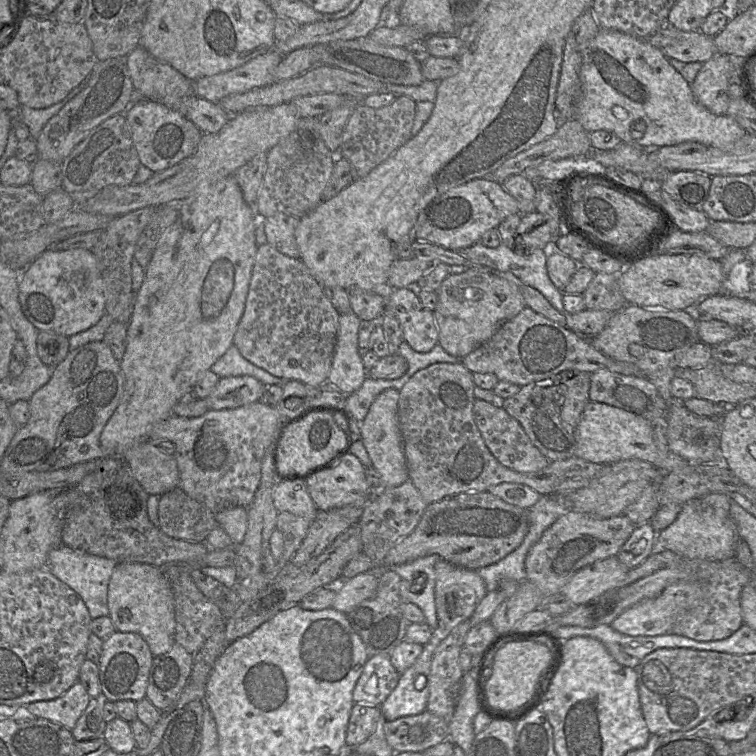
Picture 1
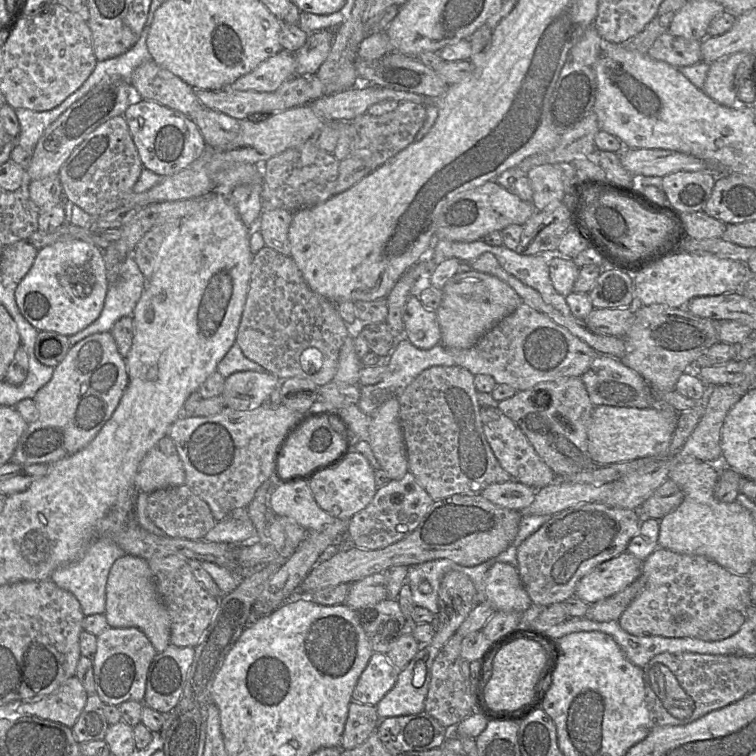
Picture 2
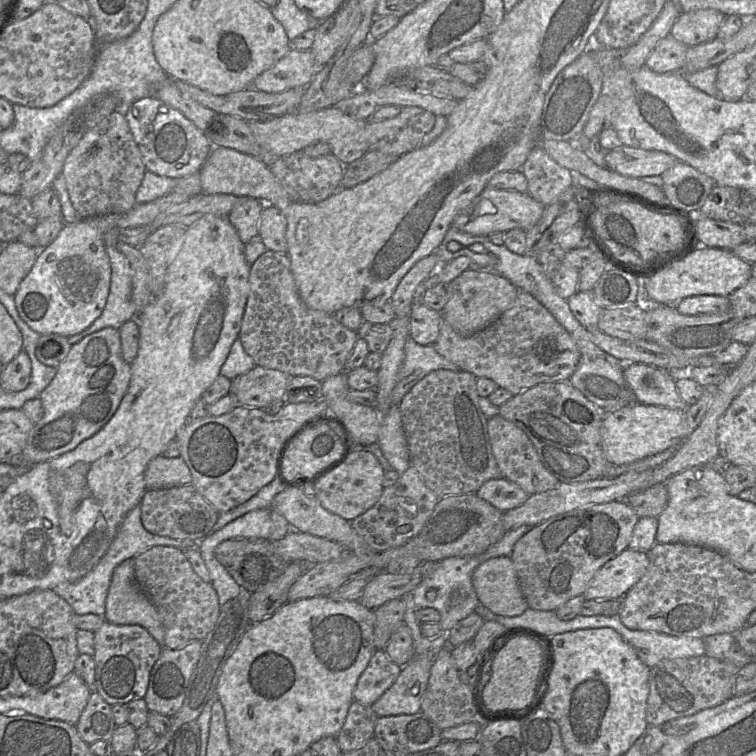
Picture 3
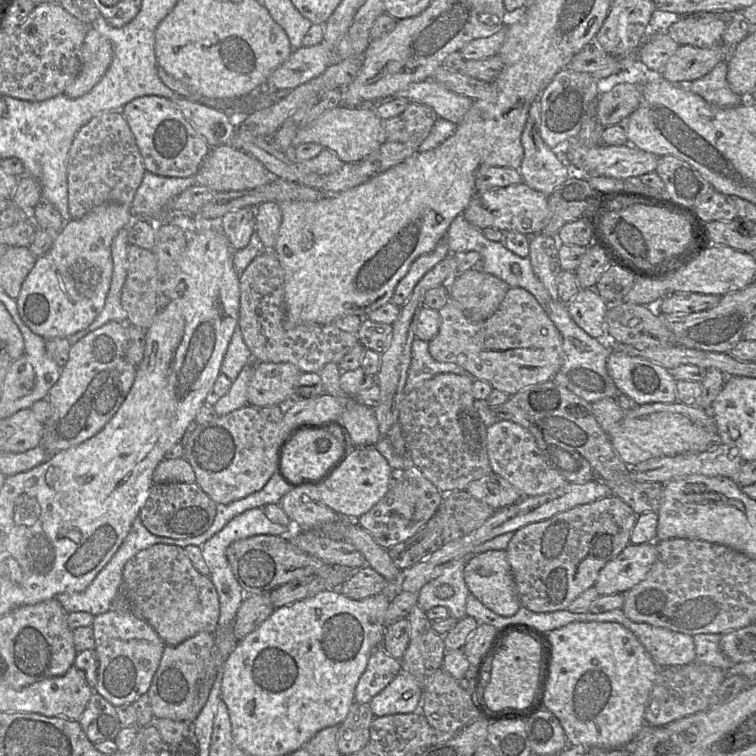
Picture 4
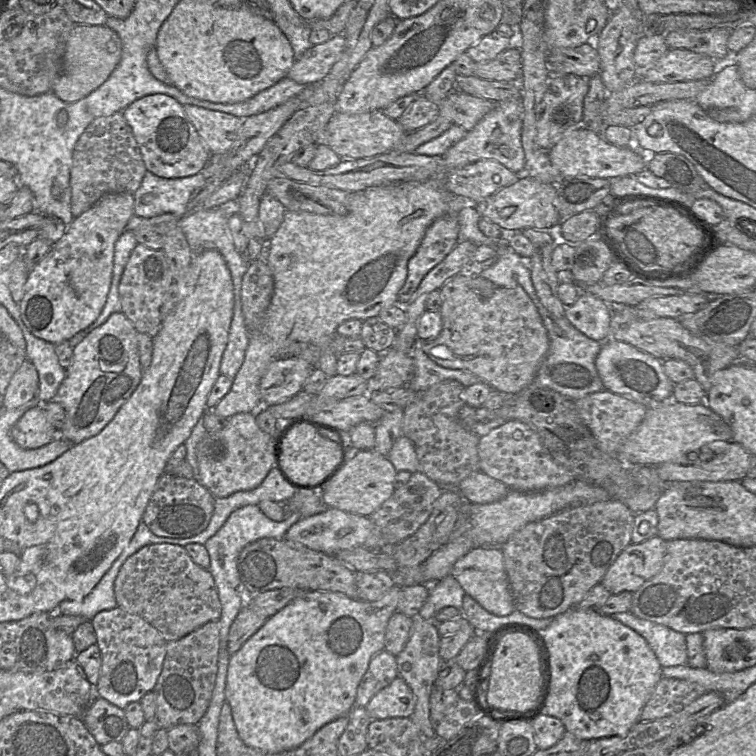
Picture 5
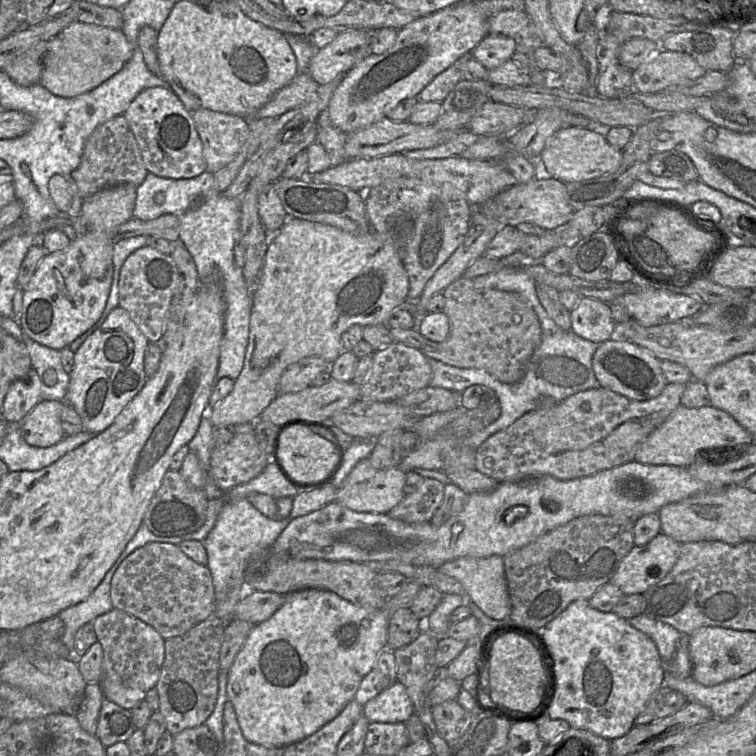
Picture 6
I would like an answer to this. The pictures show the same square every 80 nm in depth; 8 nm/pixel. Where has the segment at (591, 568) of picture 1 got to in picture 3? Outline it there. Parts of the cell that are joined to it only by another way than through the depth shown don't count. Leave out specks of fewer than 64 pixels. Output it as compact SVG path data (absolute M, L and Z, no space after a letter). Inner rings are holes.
M627 548L598 569L582 595L585 599L621 600L648 565L648 552Z

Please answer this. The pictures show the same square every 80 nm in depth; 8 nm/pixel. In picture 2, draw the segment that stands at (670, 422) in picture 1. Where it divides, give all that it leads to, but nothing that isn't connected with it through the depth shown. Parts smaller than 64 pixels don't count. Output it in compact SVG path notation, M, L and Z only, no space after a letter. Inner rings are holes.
M598 354L590 369L581 376L588 396L594 406L650 408L654 406L654 393L650 385L634 370L625 366L620 359Z

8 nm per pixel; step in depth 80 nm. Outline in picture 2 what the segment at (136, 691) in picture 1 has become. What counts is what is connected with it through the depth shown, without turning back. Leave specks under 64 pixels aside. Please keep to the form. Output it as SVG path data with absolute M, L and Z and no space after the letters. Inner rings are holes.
M108 628L97 636L97 651L93 659L94 680L96 693L99 698L108 705L118 706L129 700L144 701L146 692L146 680L149 667L157 655L148 637L138 628Z

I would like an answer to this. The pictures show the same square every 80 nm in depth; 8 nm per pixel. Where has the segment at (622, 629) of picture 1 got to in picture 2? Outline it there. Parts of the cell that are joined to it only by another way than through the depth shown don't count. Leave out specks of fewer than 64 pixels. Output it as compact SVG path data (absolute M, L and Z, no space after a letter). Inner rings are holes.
M657 547L643 561L640 577L643 577L642 590L618 619L621 628L633 635L697 638L726 612L749 613L753 608L749 577L735 574L704 556L679 554Z

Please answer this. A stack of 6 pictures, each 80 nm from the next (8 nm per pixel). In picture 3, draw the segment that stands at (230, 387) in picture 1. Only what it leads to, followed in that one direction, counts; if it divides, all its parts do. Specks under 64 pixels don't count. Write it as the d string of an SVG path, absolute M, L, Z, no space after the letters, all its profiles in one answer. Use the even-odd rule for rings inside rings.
M255 365L231 380L229 393L235 397L237 405L263 408L273 401L284 399L290 377L282 371Z

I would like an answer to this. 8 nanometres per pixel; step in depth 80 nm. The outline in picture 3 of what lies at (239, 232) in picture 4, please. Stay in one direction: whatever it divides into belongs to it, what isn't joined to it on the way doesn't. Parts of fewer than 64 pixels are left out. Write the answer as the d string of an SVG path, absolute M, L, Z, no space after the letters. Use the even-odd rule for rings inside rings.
M239 197L226 216L243 244L258 235L258 224L265 203L253 197Z

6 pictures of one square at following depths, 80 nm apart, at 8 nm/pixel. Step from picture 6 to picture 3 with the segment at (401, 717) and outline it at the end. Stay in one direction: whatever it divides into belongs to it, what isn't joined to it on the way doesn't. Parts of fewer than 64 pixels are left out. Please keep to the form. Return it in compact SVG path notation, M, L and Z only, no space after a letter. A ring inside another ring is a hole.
M416 656L402 667L396 681L371 706L378 717L420 712L432 665L426 656Z

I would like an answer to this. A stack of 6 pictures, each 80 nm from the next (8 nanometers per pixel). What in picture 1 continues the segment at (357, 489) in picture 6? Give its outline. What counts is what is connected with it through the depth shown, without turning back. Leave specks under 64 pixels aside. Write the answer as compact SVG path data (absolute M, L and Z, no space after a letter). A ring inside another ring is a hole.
M352 453L337 459L329 468L314 473L305 482L319 512L349 505L365 506L374 491L367 481L364 466Z

